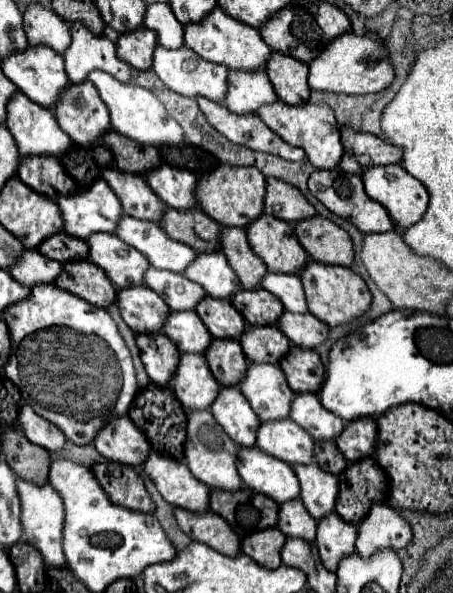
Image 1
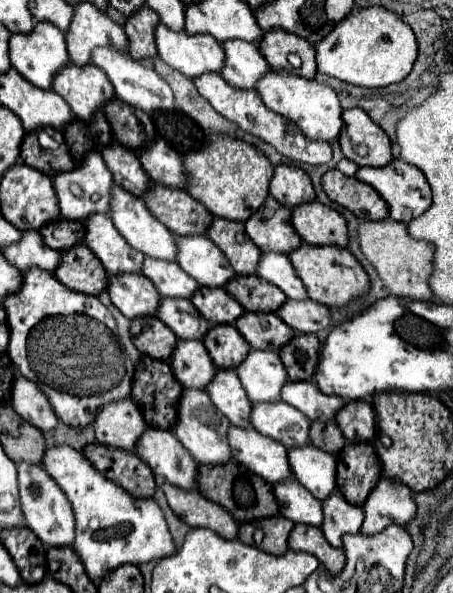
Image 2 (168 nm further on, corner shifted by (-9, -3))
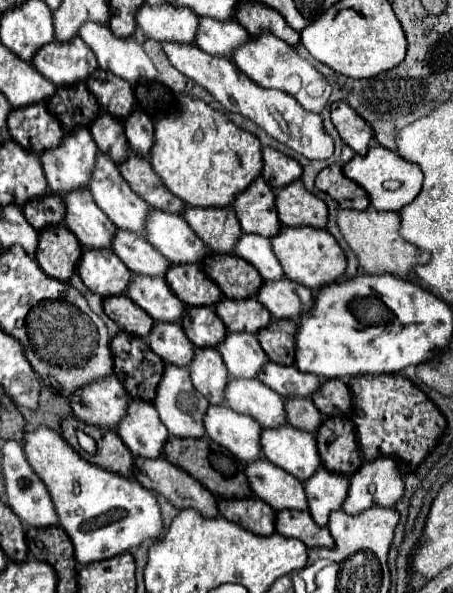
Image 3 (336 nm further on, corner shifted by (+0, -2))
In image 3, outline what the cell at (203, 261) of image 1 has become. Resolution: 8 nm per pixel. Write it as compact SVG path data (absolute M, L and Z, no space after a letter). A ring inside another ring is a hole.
M150 207L146 217L146 239L170 263L198 263L208 255L202 239L178 213L166 213Z

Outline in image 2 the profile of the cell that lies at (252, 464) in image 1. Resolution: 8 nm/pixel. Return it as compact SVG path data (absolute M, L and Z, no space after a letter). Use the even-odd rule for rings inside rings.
M229 428L229 446L233 458L247 466L253 474L259 474L267 484L277 486L279 482L287 482L293 478L287 448L281 442L273 442L273 438L265 438L255 428Z

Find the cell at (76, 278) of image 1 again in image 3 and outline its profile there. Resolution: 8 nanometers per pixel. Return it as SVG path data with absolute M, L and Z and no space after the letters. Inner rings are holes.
M64 223L48 225L38 235L36 261L50 277L68 281L76 271L80 253L82 249L78 239L70 233L70 229L66 229Z

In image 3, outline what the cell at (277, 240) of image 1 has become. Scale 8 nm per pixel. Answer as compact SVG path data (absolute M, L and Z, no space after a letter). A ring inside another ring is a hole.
M258 177L234 199L234 211L242 225L242 231L272 237L280 231L280 219L274 205L274 189Z

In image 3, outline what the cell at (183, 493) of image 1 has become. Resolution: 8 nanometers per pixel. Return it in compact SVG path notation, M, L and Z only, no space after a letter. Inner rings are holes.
M130 399L128 411L116 433L134 457L160 457L162 441L168 437L168 429L158 417L156 407L150 401Z

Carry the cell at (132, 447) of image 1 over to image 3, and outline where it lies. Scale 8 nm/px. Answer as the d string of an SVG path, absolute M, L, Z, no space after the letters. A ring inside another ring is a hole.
M116 375L80 387L68 401L78 419L108 429L114 429L128 409L128 393Z

